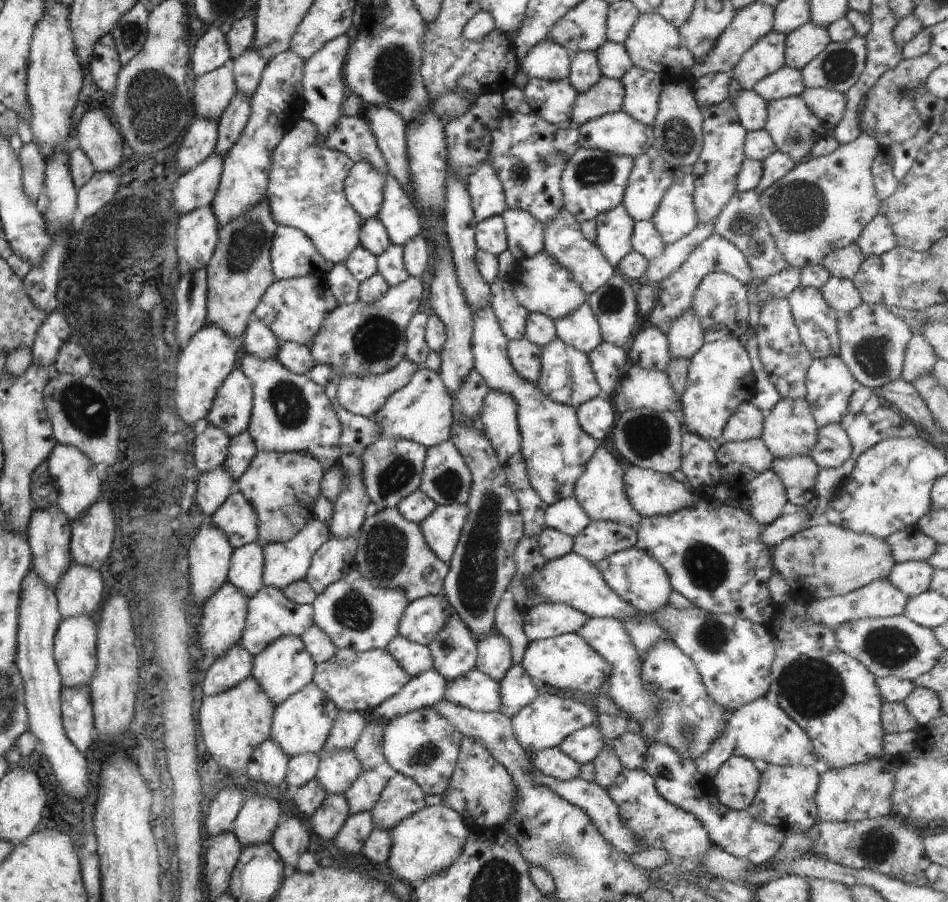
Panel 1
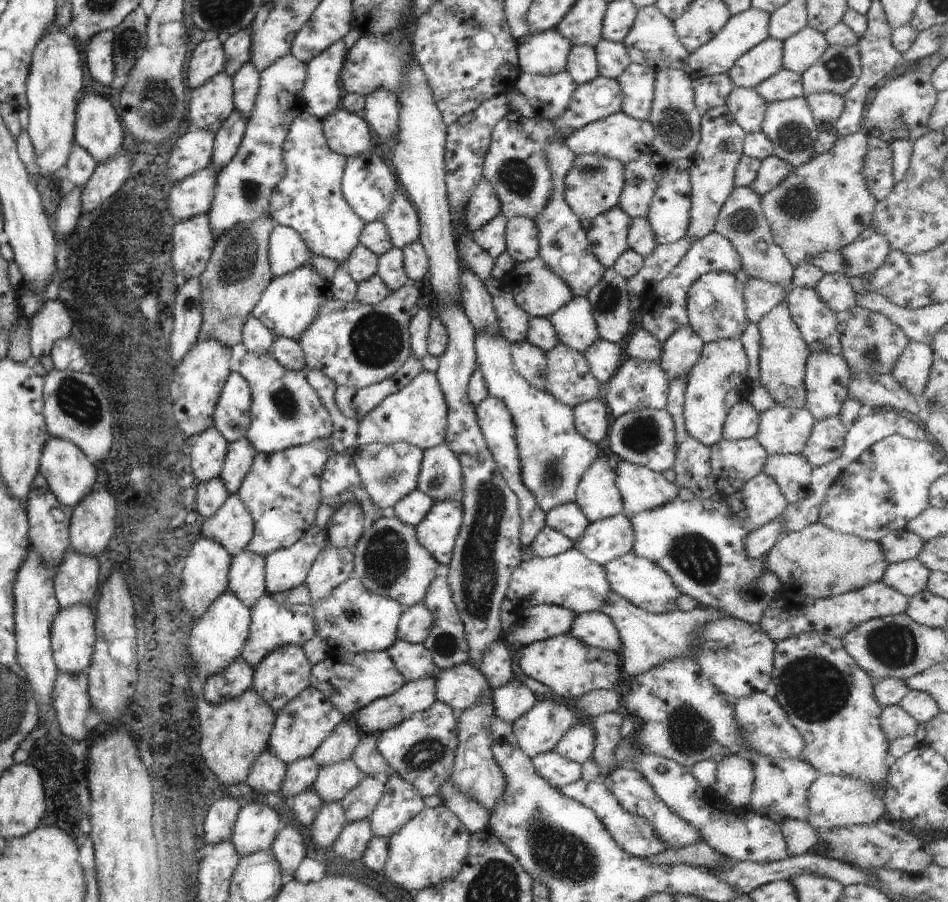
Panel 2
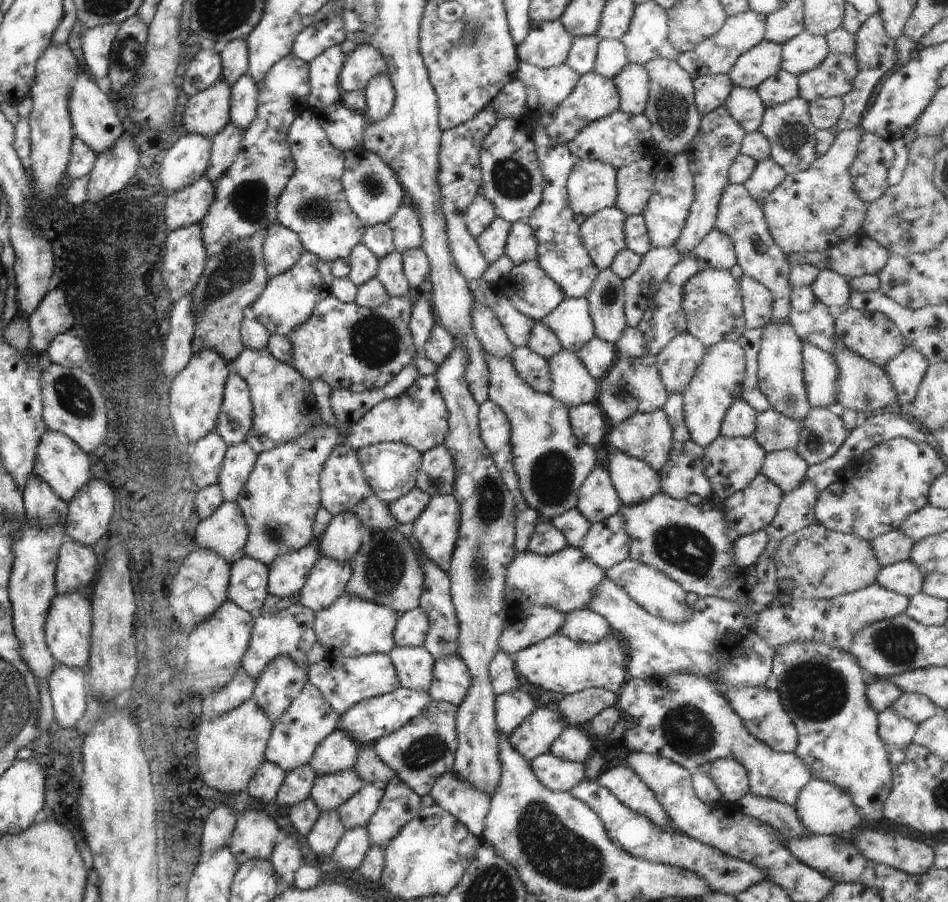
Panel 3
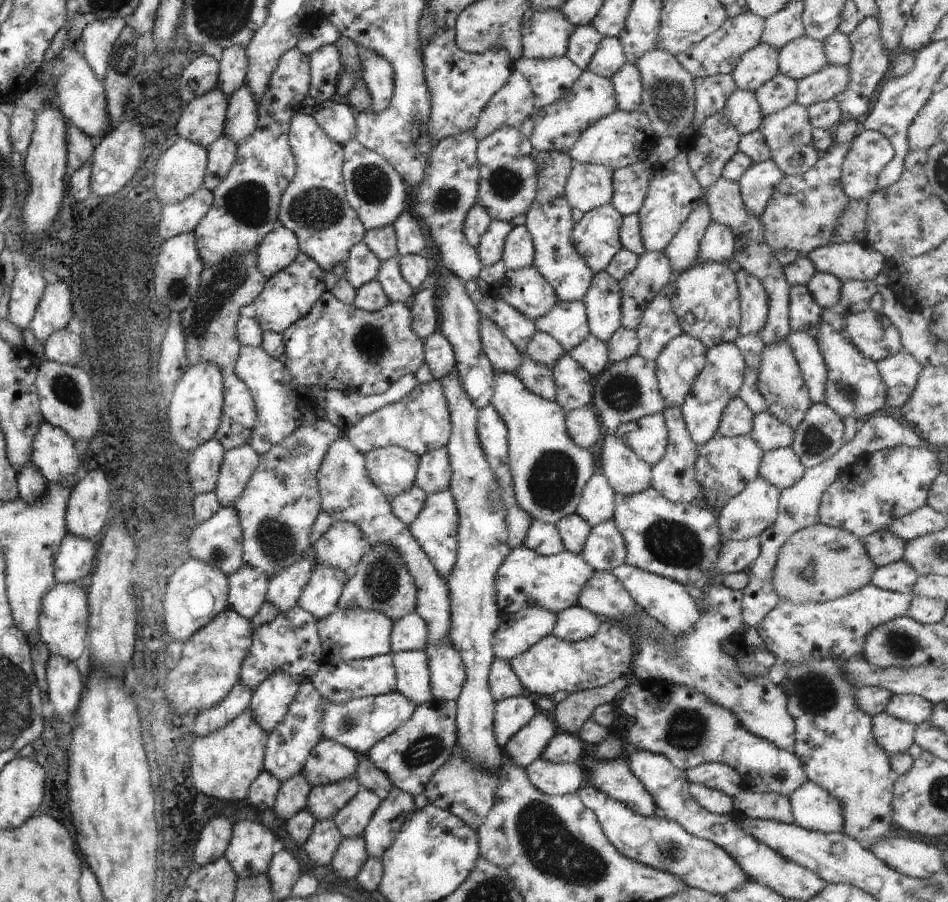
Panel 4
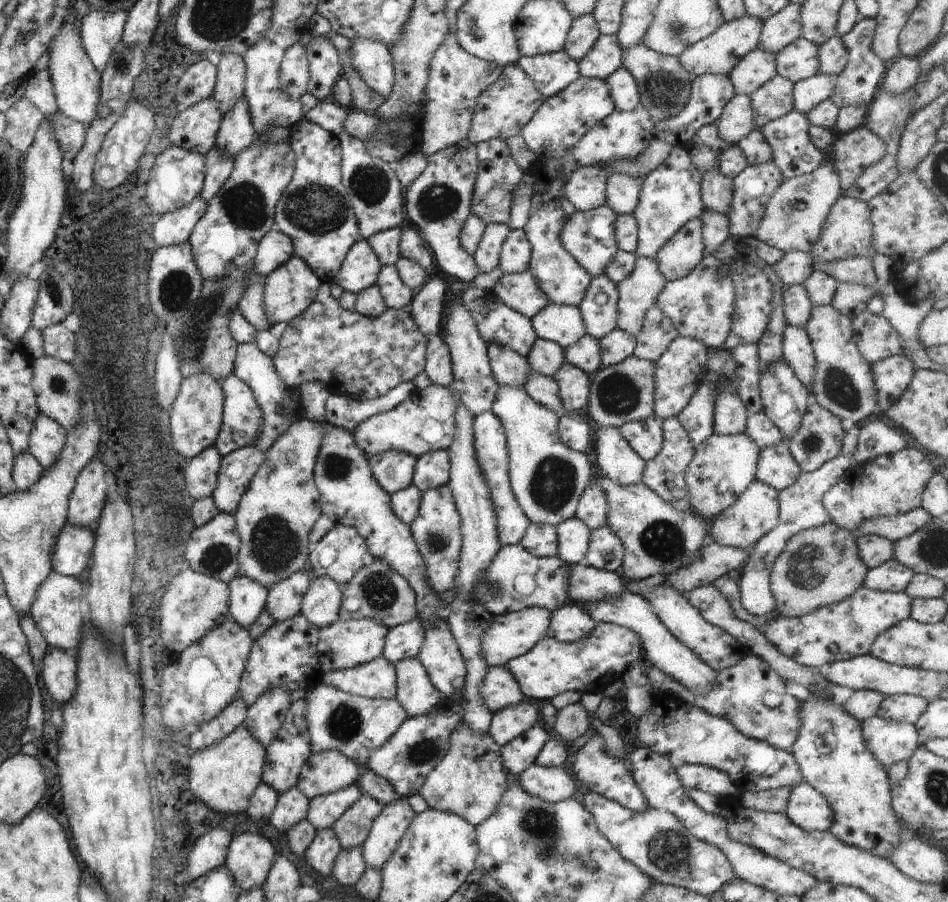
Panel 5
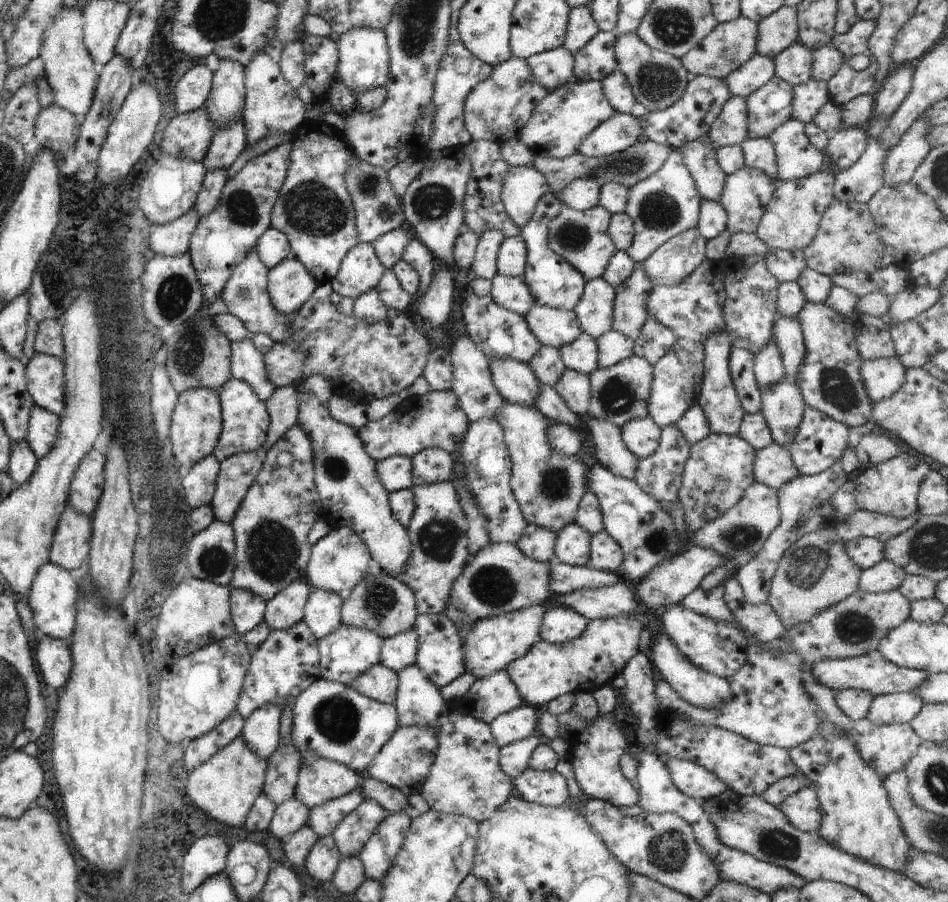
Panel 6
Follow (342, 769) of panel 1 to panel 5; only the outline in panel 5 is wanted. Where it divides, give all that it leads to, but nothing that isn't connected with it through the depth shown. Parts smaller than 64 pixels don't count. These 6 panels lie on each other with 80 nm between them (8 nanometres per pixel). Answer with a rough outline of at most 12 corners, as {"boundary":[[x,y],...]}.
{"boundary":[[355,784],[308,801],[305,819],[329,829],[362,794]]}

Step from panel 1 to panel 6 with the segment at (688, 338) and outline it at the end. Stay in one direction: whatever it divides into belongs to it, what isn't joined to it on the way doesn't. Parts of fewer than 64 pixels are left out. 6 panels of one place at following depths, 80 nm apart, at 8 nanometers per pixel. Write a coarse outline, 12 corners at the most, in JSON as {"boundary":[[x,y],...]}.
{"boundary":[[678,338],[652,366],[648,416],[674,425],[701,388],[704,348]]}

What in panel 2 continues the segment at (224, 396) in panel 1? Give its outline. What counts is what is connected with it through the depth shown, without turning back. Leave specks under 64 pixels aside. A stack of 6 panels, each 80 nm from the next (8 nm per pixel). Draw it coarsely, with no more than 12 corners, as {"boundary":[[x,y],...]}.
{"boundary":[[230,372],[211,418],[229,443],[250,422],[249,384]]}

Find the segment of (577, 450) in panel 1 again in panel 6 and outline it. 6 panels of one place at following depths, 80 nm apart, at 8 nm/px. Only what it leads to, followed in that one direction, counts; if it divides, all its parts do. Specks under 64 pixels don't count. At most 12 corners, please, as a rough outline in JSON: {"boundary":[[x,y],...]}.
{"boundary":[[504,402],[494,418],[527,525],[574,522],[587,468],[550,449],[551,421]]}

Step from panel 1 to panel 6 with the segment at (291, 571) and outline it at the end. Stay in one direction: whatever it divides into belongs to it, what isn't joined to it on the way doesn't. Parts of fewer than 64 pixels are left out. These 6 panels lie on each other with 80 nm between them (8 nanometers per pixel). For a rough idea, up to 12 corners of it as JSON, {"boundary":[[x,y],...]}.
{"boundary":[[293,581],[264,602],[263,622],[282,631],[301,622],[311,588]]}

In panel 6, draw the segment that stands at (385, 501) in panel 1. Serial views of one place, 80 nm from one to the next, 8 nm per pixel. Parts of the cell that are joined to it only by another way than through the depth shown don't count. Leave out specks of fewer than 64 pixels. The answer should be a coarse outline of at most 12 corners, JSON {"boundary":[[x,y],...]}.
{"boundary":[[397,455],[375,463],[388,492],[412,485],[411,461]]}

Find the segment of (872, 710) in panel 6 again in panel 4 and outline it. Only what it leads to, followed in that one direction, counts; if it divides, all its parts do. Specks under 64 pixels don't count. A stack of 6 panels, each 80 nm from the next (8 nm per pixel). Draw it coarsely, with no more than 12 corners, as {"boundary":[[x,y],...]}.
{"boundary":[[893,695],[884,712],[918,725],[932,702],[917,695]]}

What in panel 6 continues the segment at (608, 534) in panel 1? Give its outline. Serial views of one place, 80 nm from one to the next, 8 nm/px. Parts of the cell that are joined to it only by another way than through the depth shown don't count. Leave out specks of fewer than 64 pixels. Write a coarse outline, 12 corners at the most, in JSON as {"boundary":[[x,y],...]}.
{"boundary":[[603,530],[590,535],[588,566],[612,573],[620,545]]}

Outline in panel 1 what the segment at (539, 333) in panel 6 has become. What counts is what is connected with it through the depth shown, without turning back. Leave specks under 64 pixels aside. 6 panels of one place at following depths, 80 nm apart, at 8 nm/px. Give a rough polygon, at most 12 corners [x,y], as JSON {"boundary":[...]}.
{"boundary":[[588,302],[553,321],[556,338],[587,355],[601,344]]}

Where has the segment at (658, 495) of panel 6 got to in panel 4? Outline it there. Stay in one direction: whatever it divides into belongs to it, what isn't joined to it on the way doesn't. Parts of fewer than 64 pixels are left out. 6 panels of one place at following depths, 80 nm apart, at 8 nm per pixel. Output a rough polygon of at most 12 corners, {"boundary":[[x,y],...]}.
{"boundary":[[665,407],[663,456],[650,487],[672,503],[702,498],[694,479],[698,447],[680,407]]}

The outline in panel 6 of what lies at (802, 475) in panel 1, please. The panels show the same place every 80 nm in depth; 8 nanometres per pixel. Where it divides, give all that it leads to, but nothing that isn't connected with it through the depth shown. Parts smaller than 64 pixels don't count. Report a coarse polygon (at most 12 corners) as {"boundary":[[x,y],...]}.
{"boundary":[[788,448],[754,454],[752,480],[777,490],[796,478]]}

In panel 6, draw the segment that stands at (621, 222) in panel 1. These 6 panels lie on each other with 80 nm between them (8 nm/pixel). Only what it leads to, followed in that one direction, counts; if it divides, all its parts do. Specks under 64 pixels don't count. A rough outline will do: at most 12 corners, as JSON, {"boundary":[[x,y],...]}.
{"boundary":[[598,204],[563,207],[548,222],[548,247],[585,283],[616,251]]}

